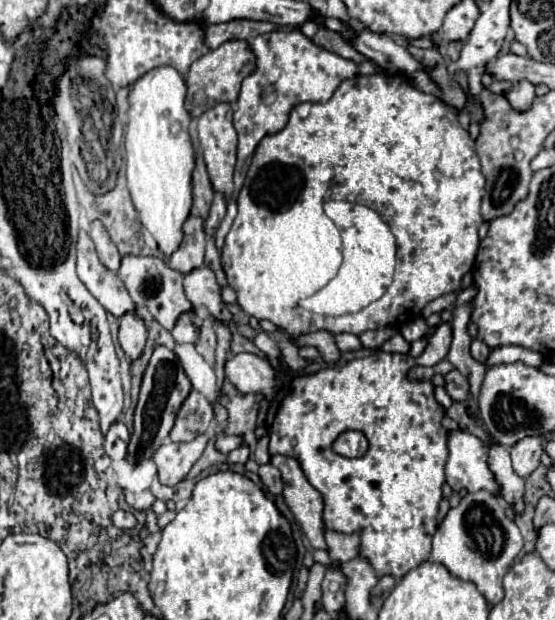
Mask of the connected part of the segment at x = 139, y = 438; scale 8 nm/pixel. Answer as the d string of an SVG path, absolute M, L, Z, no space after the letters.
M165 346L155 348L151 362L145 370L139 402L135 408L135 428L133 428L131 442L129 442L129 460L137 462L137 460L153 456L153 452L159 448L161 440L165 436L169 436L175 416L177 416L177 410L189 392L191 392L191 382L185 376L179 358Z

